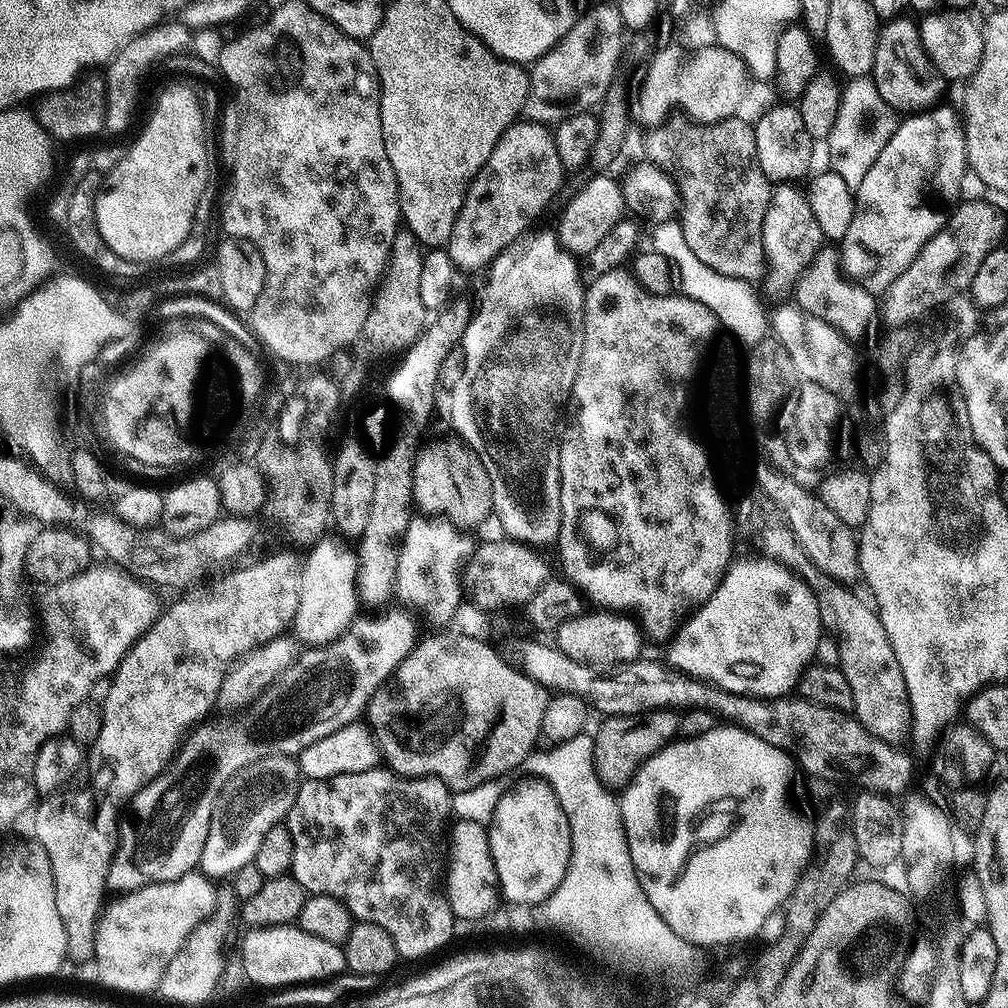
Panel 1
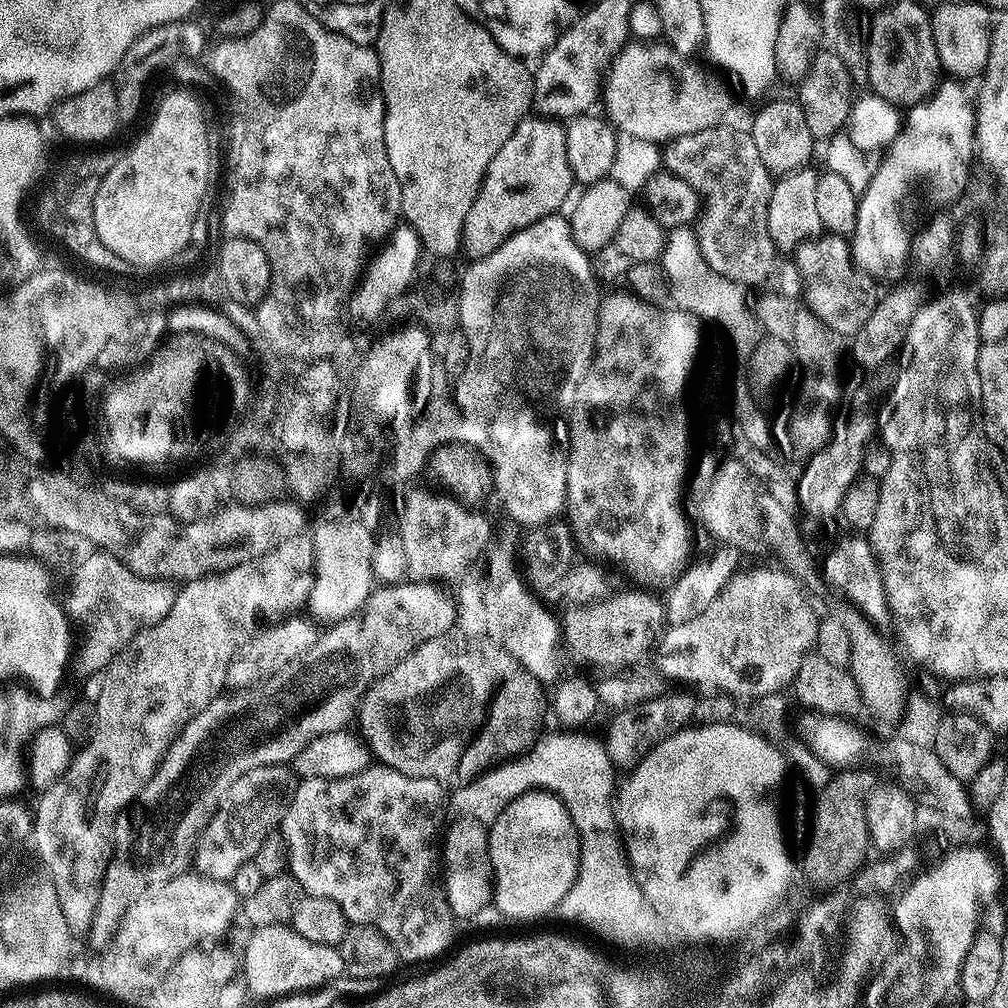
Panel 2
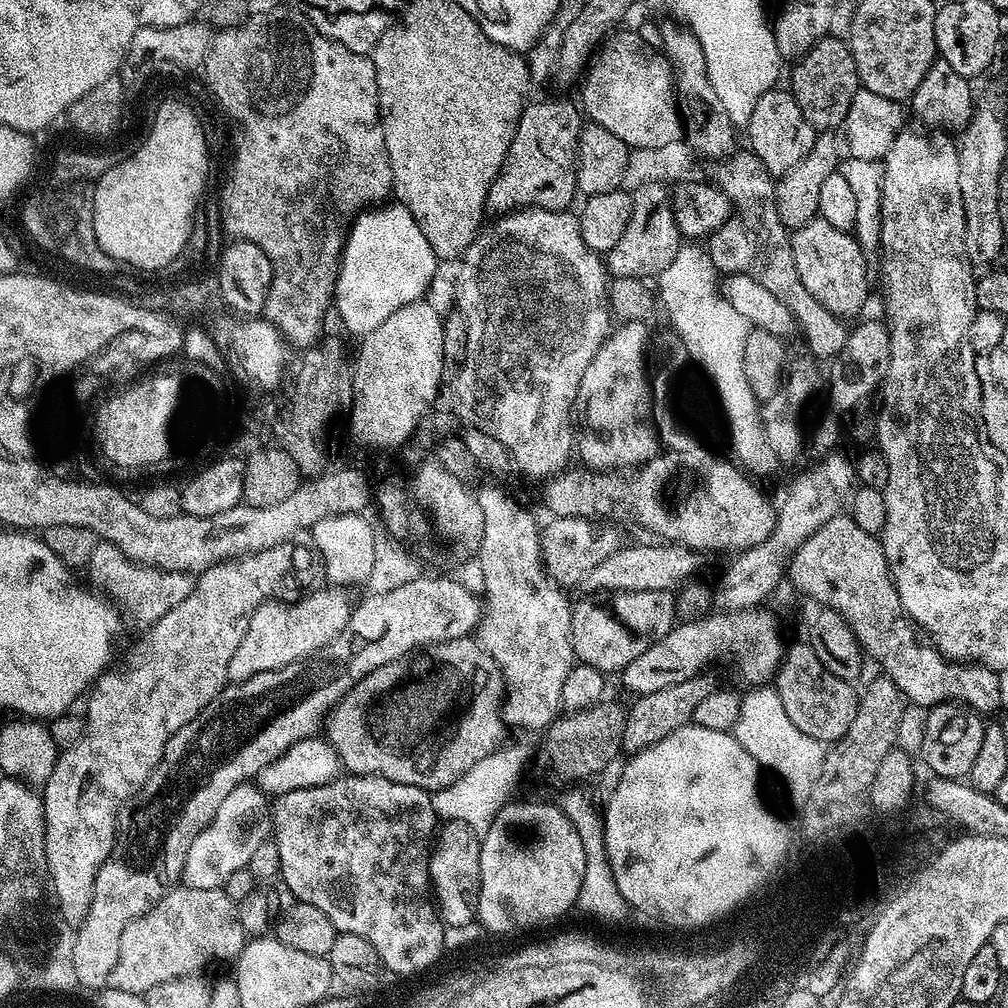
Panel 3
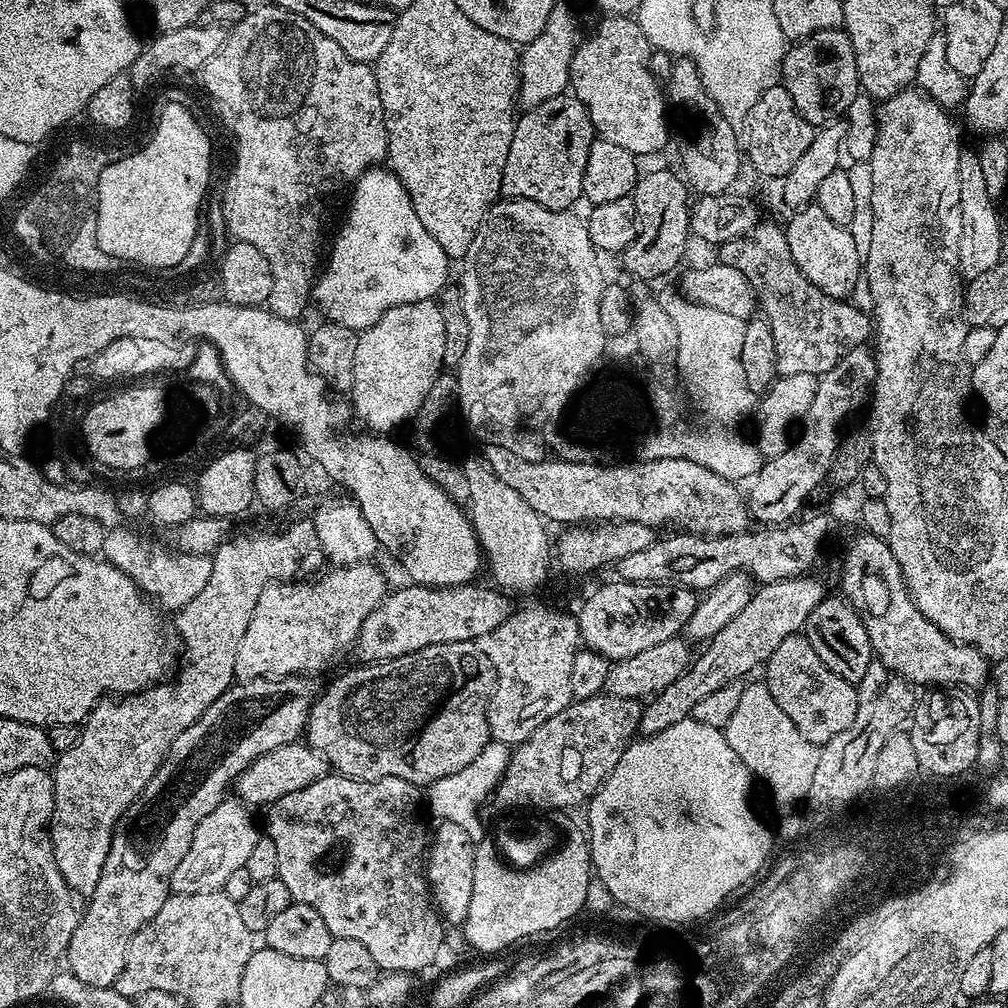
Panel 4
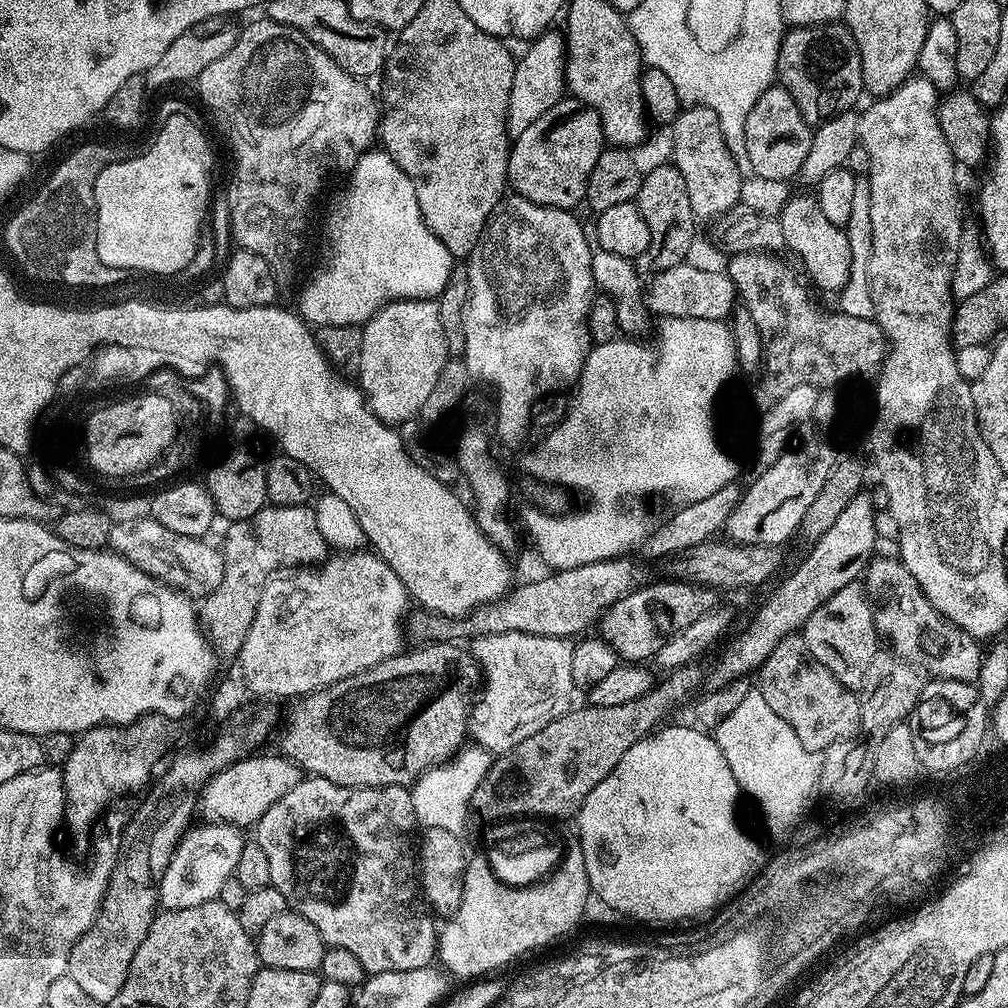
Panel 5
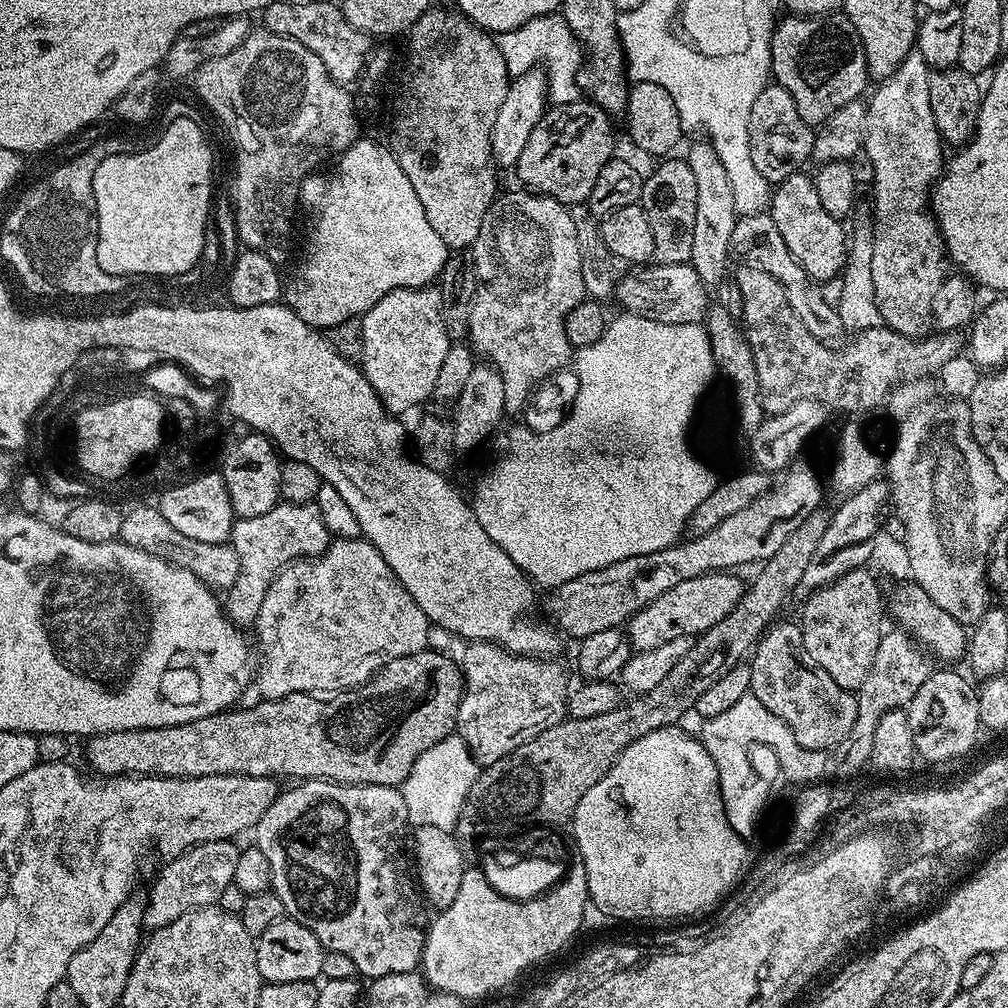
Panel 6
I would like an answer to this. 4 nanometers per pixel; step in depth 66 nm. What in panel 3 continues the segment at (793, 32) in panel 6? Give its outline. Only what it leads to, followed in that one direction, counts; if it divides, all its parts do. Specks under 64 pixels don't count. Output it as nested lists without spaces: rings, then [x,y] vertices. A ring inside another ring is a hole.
[[[836,34],[822,37],[805,56],[795,61],[791,68],[790,88],[806,122],[810,122],[810,126],[817,130],[839,129],[850,110],[852,93],[858,87],[854,58],[848,49],[847,39],[840,37],[839,40]]]

